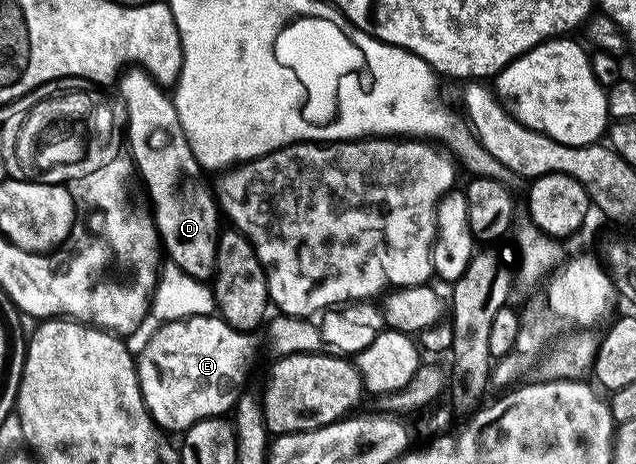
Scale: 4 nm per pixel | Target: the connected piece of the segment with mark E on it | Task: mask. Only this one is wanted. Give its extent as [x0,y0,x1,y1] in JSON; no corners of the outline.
[135,314,257,432]

